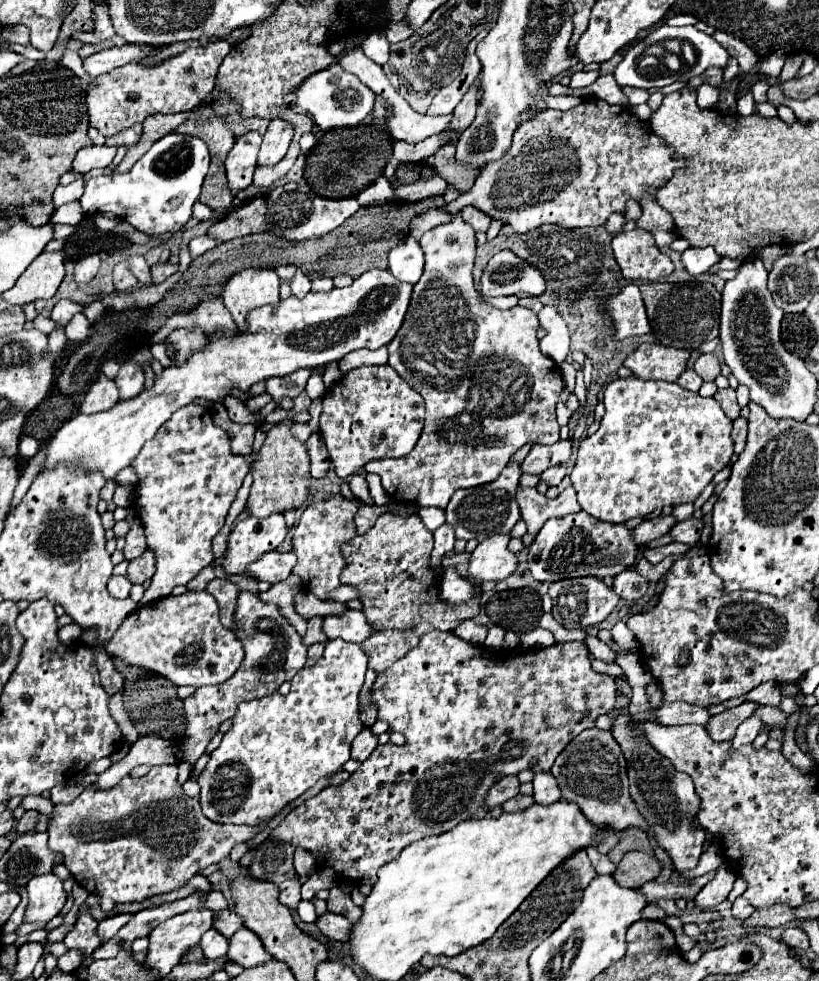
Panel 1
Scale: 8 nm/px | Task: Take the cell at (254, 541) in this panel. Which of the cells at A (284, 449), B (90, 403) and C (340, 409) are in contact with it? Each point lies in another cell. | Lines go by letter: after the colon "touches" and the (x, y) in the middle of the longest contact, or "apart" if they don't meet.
A: touches (266, 517)
B: apart
C: apart

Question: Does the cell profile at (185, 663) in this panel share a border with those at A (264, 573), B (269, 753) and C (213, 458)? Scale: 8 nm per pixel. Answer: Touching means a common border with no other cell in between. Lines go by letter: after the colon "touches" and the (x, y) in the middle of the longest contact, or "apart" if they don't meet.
A: apart
B: apart
C: touches (155, 601)

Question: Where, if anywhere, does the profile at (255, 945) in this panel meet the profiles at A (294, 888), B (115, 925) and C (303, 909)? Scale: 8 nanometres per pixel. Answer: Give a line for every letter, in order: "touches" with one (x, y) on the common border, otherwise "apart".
A: apart
B: apart
C: apart

